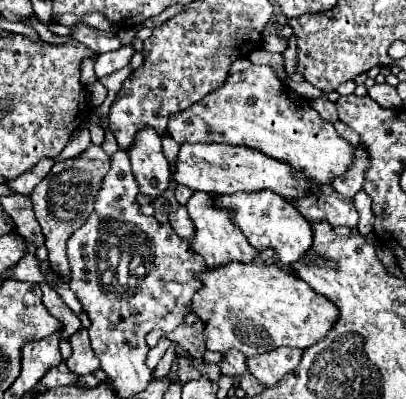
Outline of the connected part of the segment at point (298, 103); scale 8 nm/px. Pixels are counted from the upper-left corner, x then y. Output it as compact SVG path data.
M252 66L244 72L230 74L228 84L204 96L204 100L188 108L188 112L172 116L172 120L168 120L168 134L178 144L226 142L260 150L274 160L280 156L284 158L280 162L304 174L310 188L332 184L334 176L346 174L354 156L354 146L338 138L334 126L322 120L310 102L282 84L270 66Z

